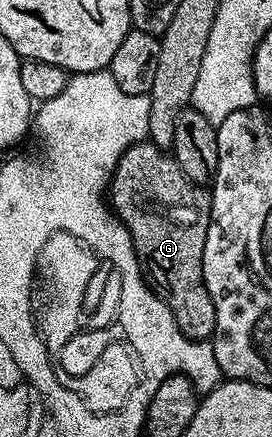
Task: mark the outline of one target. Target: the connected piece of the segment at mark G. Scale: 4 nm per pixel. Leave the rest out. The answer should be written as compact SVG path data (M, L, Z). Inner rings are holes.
M144 141L133 144L115 166L109 206L127 226L146 278L160 292L168 291L163 293L181 333L196 341L210 340L215 333L215 310L203 276L205 233L211 220L210 190L181 173L177 161L164 148Z

